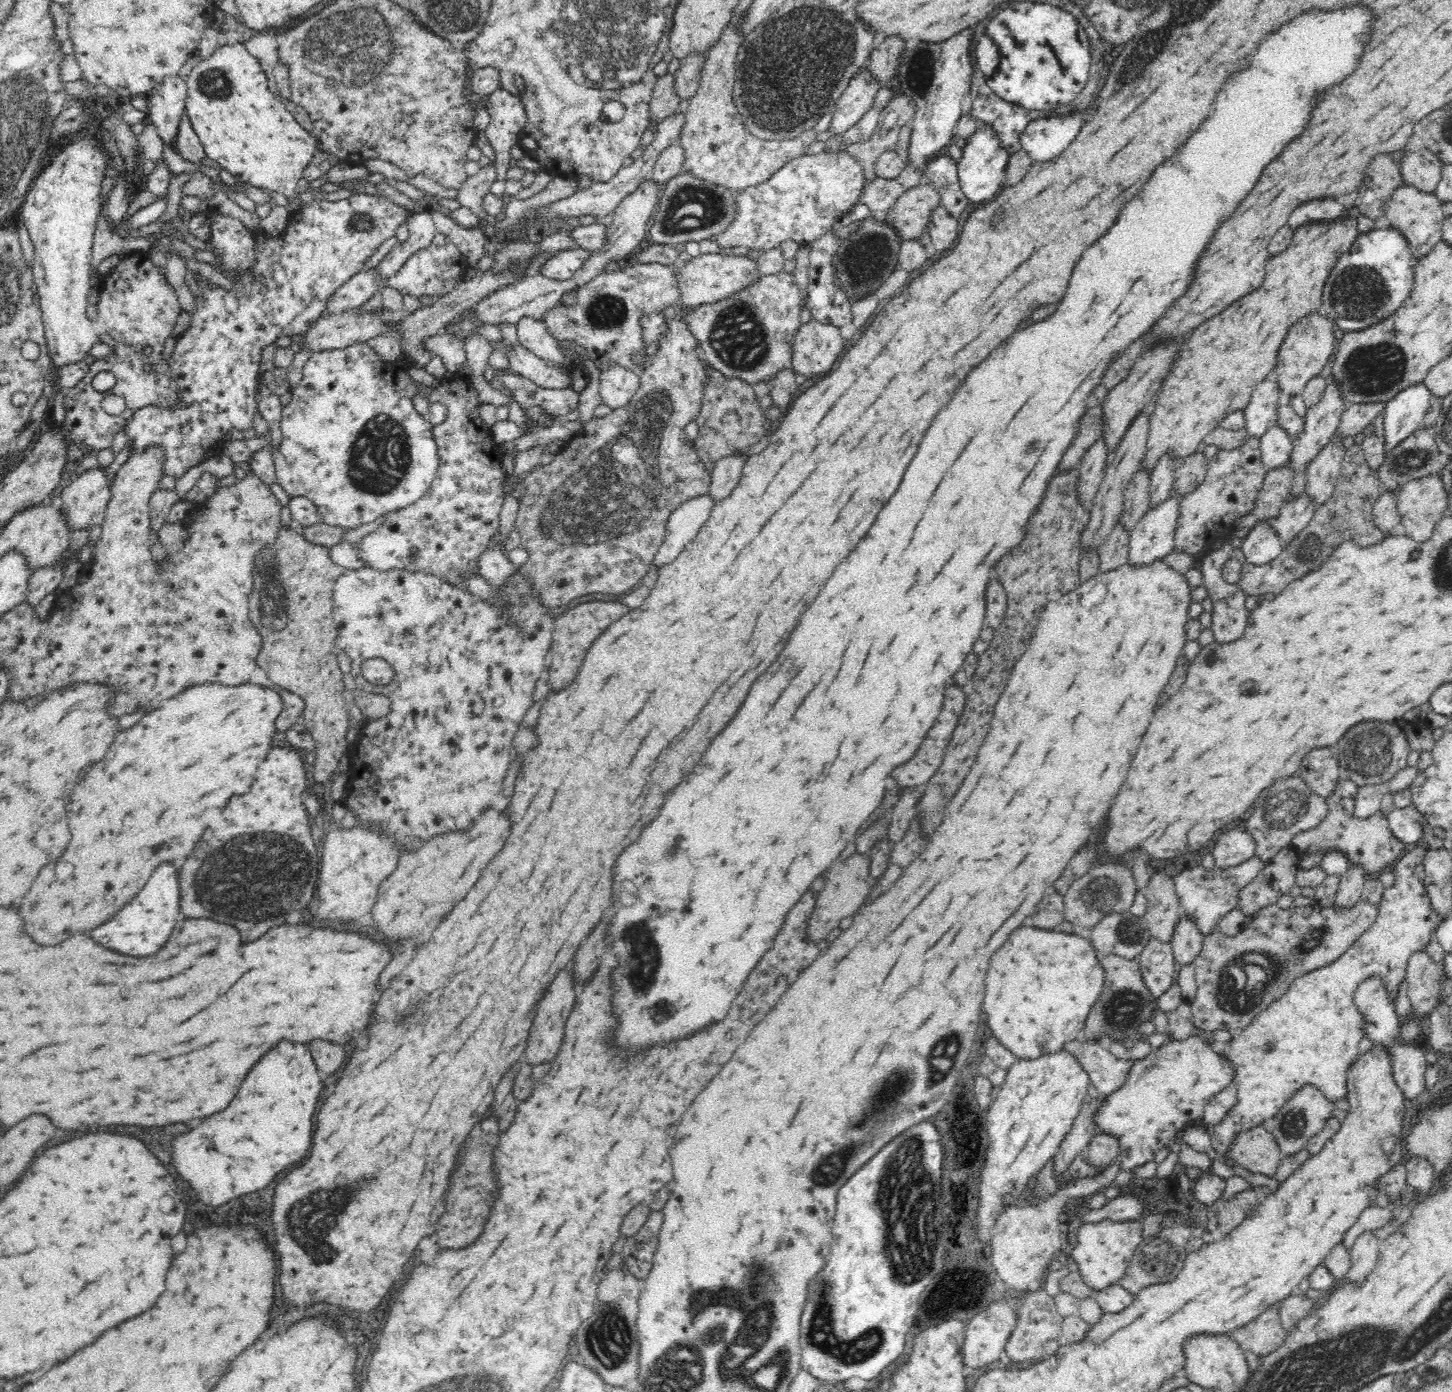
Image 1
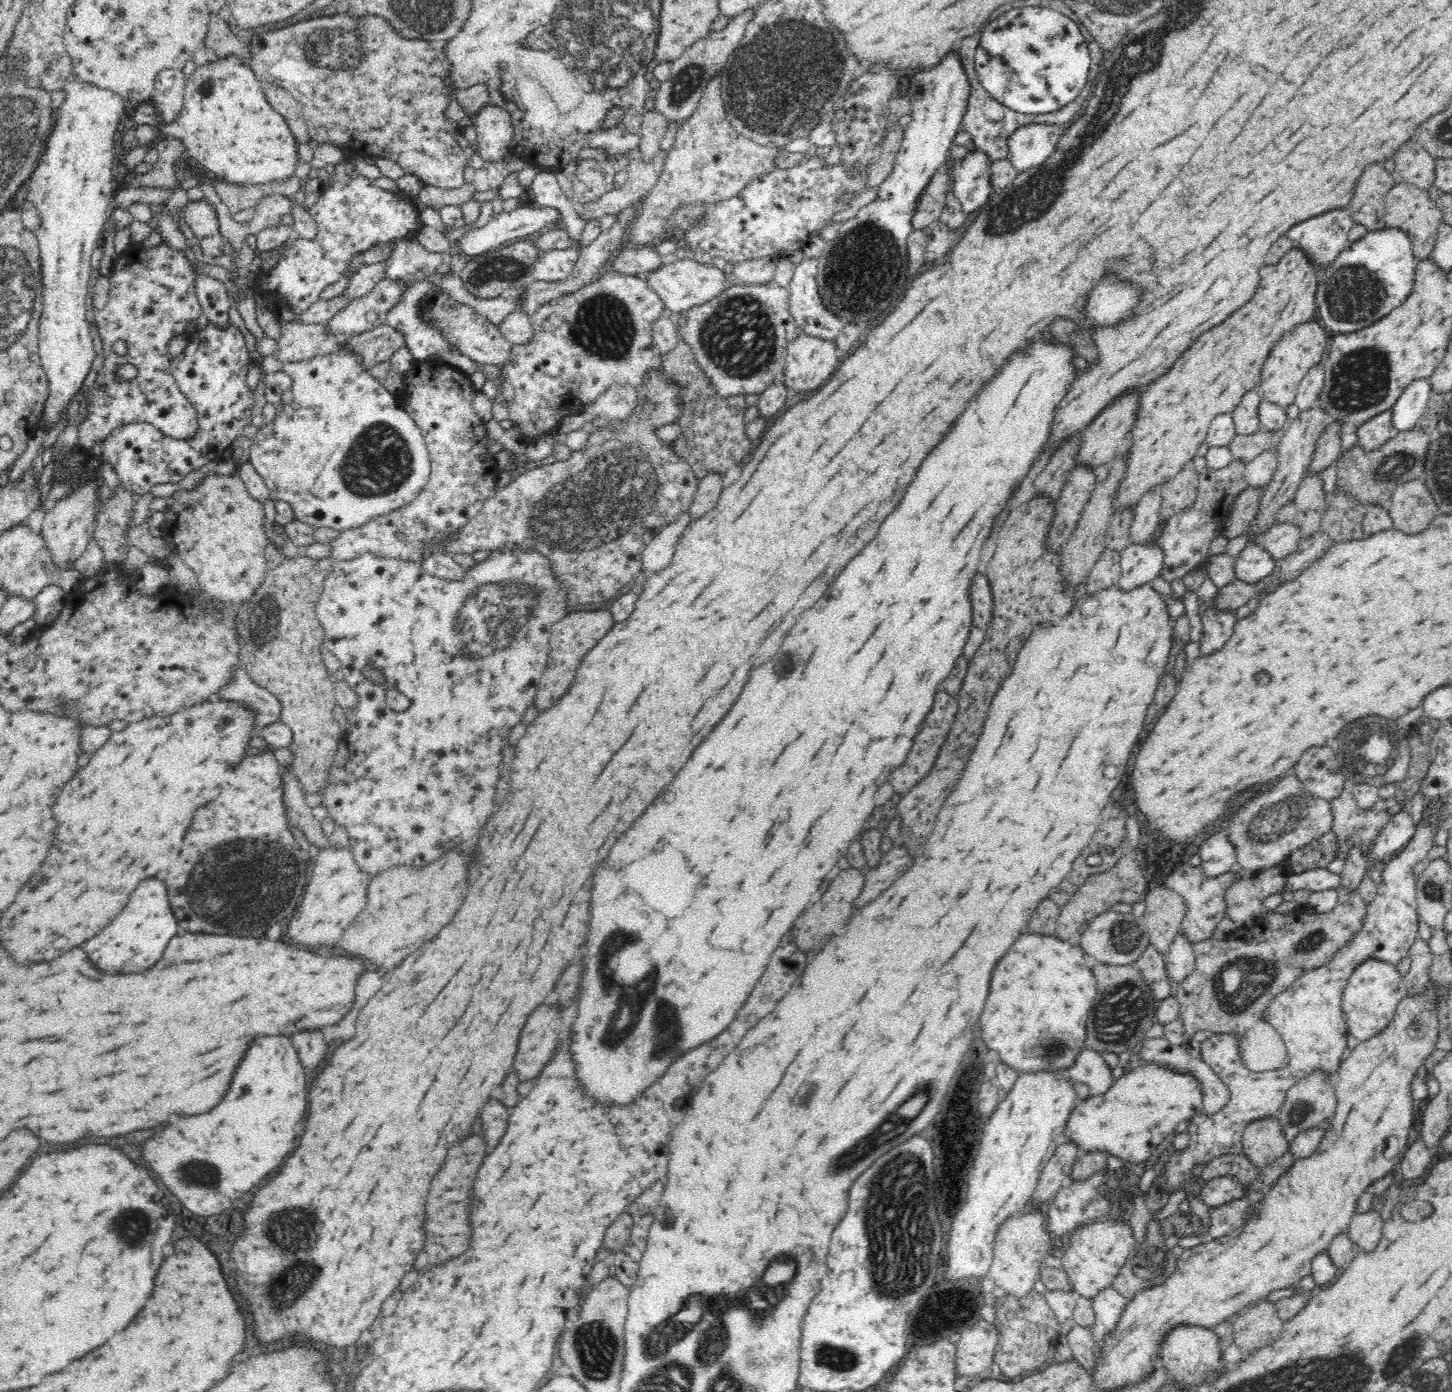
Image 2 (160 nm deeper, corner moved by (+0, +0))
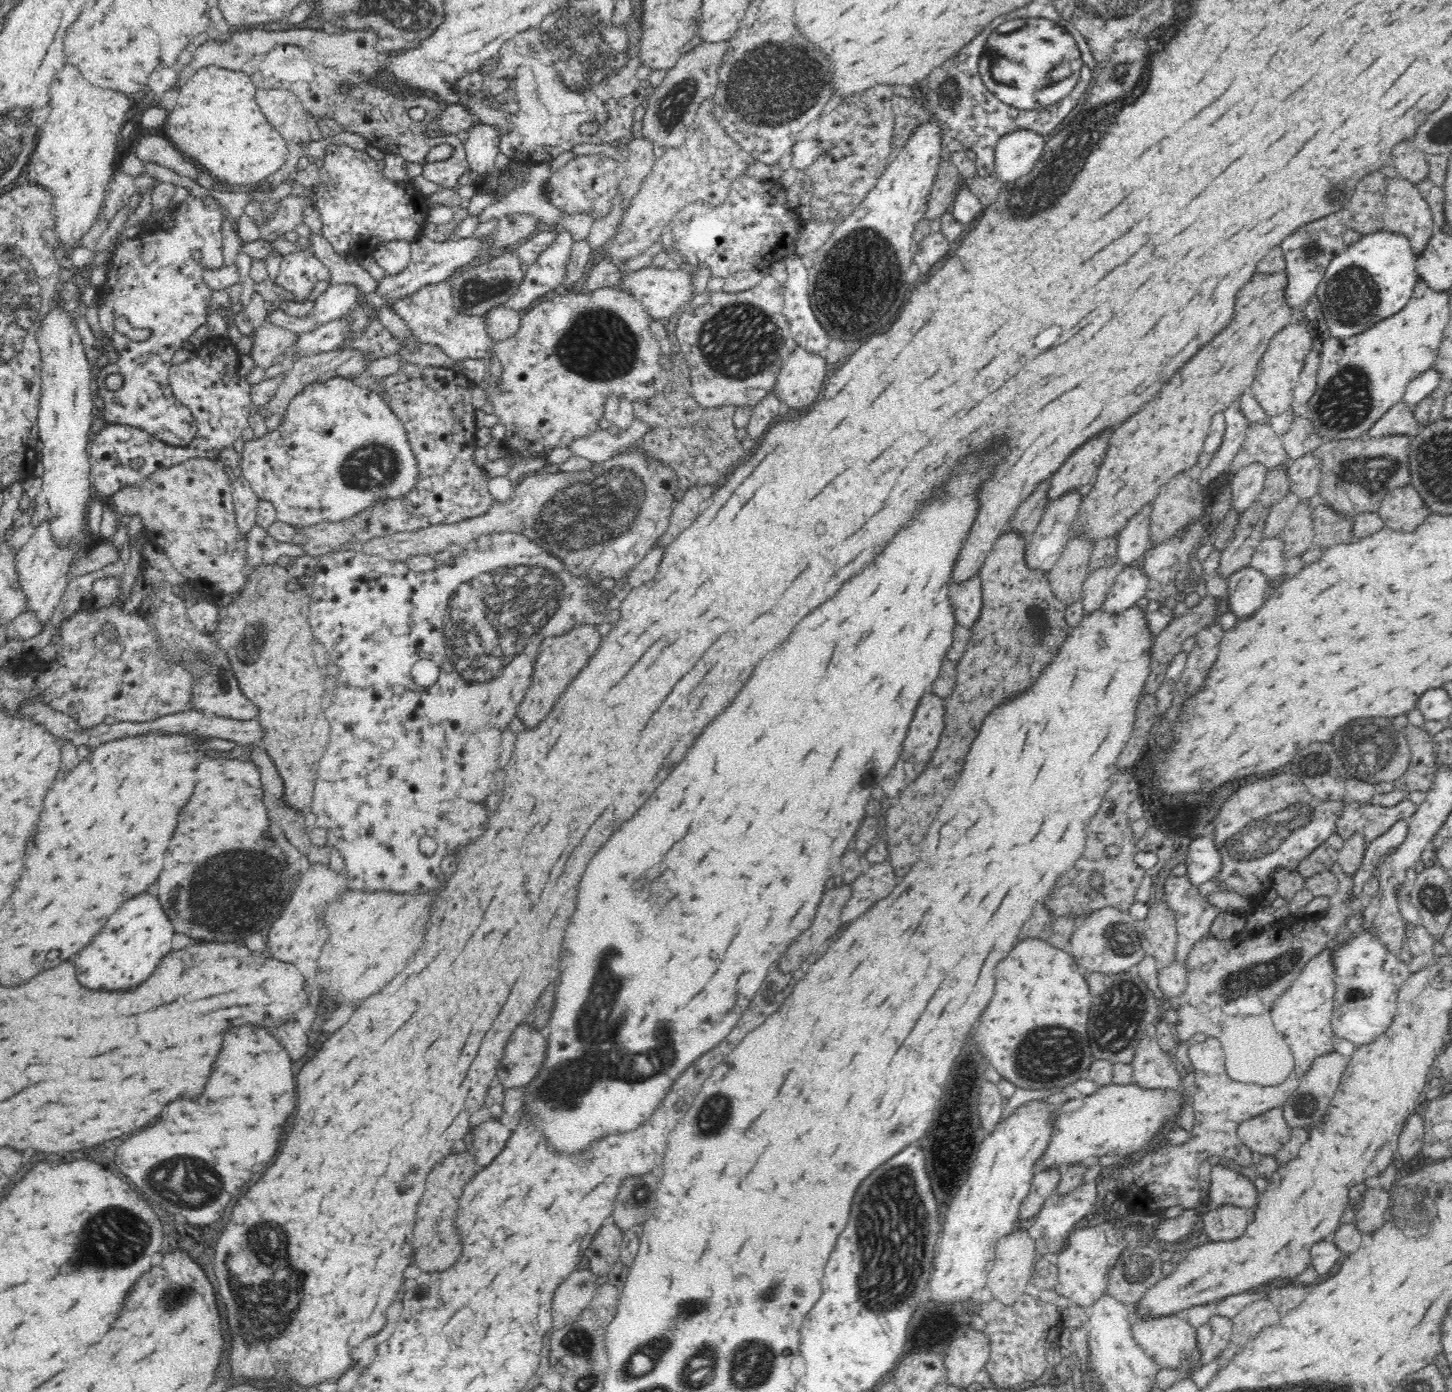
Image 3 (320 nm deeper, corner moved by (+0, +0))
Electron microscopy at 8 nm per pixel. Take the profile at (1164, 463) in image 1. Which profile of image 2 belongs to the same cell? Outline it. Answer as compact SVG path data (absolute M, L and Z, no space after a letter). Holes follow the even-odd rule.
M1159 486L1144 494L1132 510L1132 522L1130 522L1130 534L1128 534L1128 540L1132 545L1150 542L1163 524L1160 516L1162 497L1160 497Z

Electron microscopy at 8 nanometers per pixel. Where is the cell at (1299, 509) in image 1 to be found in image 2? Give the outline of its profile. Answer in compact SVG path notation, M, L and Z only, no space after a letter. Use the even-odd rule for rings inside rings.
M1289 523L1272 525L1258 540L1260 547L1272 555L1275 562L1284 560L1298 549L1300 529Z

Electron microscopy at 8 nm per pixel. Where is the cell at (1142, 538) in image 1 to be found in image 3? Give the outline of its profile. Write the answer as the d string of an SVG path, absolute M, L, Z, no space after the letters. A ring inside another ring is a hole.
M1140 561L1132 566L1117 569L1115 581L1102 604L1102 610L1110 614L1120 614L1128 610L1140 598L1144 597L1148 586L1148 577L1144 575Z

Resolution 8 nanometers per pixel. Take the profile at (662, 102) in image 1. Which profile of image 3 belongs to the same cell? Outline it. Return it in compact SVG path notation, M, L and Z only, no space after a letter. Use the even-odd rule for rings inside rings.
M635 135L628 148L629 154L620 166L622 173L618 184L618 191L624 202L640 190L645 176L654 168L656 162L654 143L644 137Z

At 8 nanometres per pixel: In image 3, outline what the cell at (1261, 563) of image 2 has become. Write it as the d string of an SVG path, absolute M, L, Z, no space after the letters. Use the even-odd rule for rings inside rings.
M1244 567L1240 572L1232 574L1227 580L1228 611L1238 620L1251 617L1260 610L1266 599L1264 590L1267 585L1266 576L1252 567Z

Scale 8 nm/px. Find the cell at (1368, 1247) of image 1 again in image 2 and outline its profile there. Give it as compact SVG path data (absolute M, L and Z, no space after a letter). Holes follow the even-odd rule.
M1370 1209L1354 1214L1346 1233L1361 1250L1370 1251L1378 1246L1384 1225L1385 1221L1382 1219L1380 1211Z

